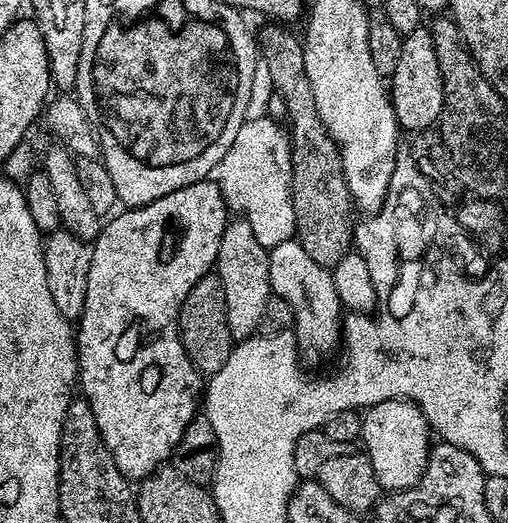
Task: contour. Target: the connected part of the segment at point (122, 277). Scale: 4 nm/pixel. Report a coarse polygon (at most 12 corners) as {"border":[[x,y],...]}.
{"border":[[196,182],[101,225],[90,284],[132,306],[128,394],[102,440],[138,482],[171,457],[204,380],[180,312],[230,212]]}

